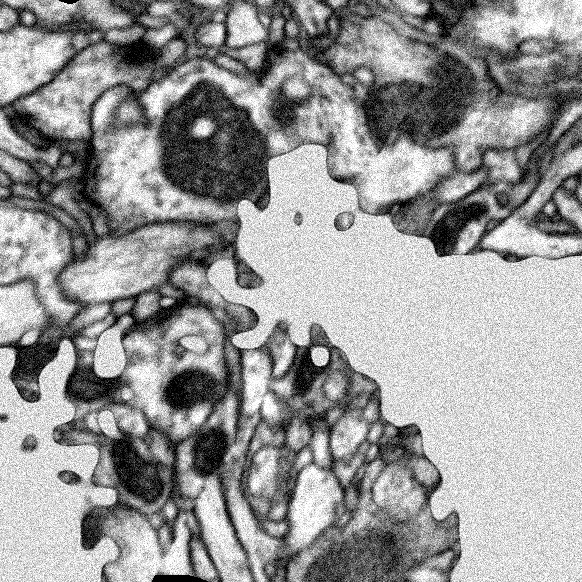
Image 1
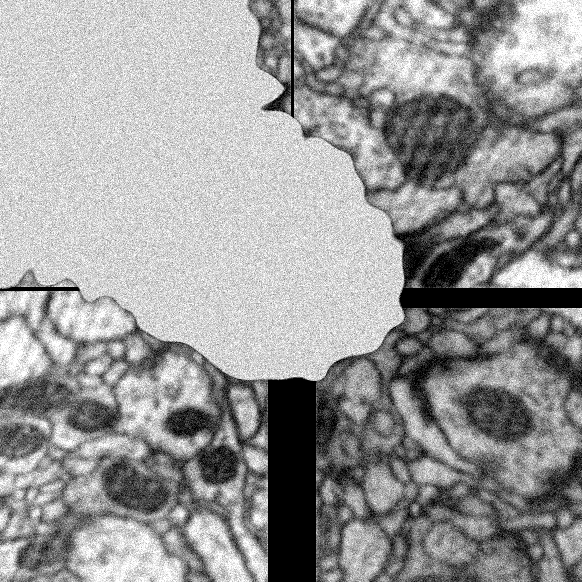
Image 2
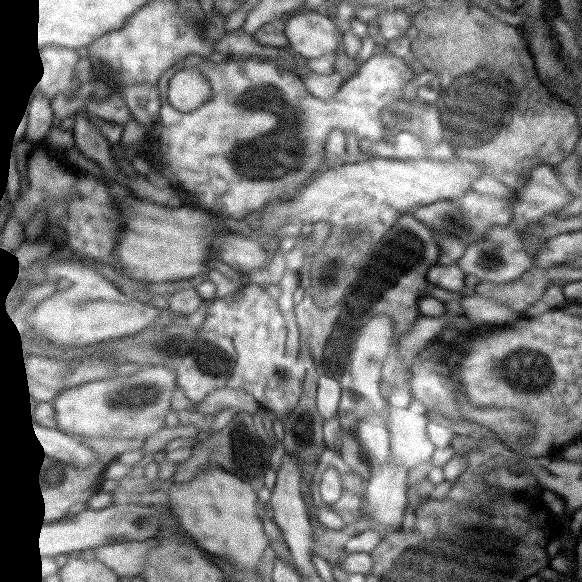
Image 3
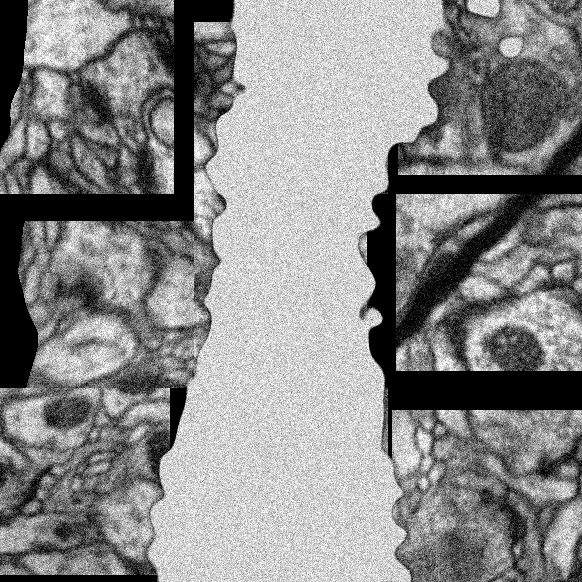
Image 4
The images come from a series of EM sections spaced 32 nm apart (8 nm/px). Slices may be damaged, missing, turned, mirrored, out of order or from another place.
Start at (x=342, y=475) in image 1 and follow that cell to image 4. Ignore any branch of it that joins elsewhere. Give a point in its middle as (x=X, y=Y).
(x=410, y=484)

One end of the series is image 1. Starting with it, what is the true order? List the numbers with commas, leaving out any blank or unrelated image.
1, 2, 4, 3

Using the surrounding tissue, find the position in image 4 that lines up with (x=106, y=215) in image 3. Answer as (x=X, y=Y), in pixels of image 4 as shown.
(x=139, y=266)

